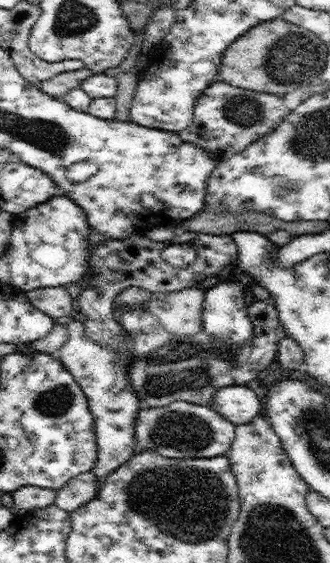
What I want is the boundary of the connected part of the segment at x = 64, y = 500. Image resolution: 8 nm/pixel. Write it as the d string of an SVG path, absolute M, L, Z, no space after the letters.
M90 470L70 479L64 487L57 490L54 503L66 511L74 511L97 496L101 480Z

